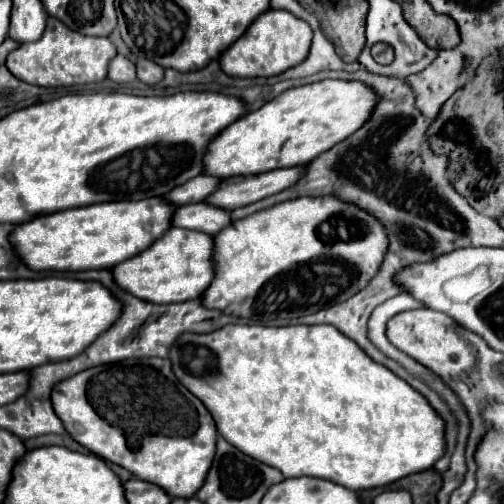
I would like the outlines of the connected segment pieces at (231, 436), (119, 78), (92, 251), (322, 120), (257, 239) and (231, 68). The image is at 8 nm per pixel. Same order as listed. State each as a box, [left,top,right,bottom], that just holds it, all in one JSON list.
[[170,323,446,492],[108,54,136,82],[10,198,176,272],[206,80,376,178],[204,196,388,320],[220,10,312,78]]

